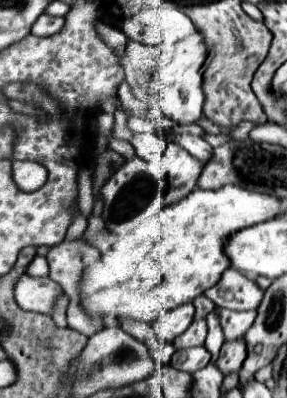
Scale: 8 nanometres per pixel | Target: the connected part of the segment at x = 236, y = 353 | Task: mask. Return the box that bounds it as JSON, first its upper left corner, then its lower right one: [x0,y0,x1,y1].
[216,339,246,375]

